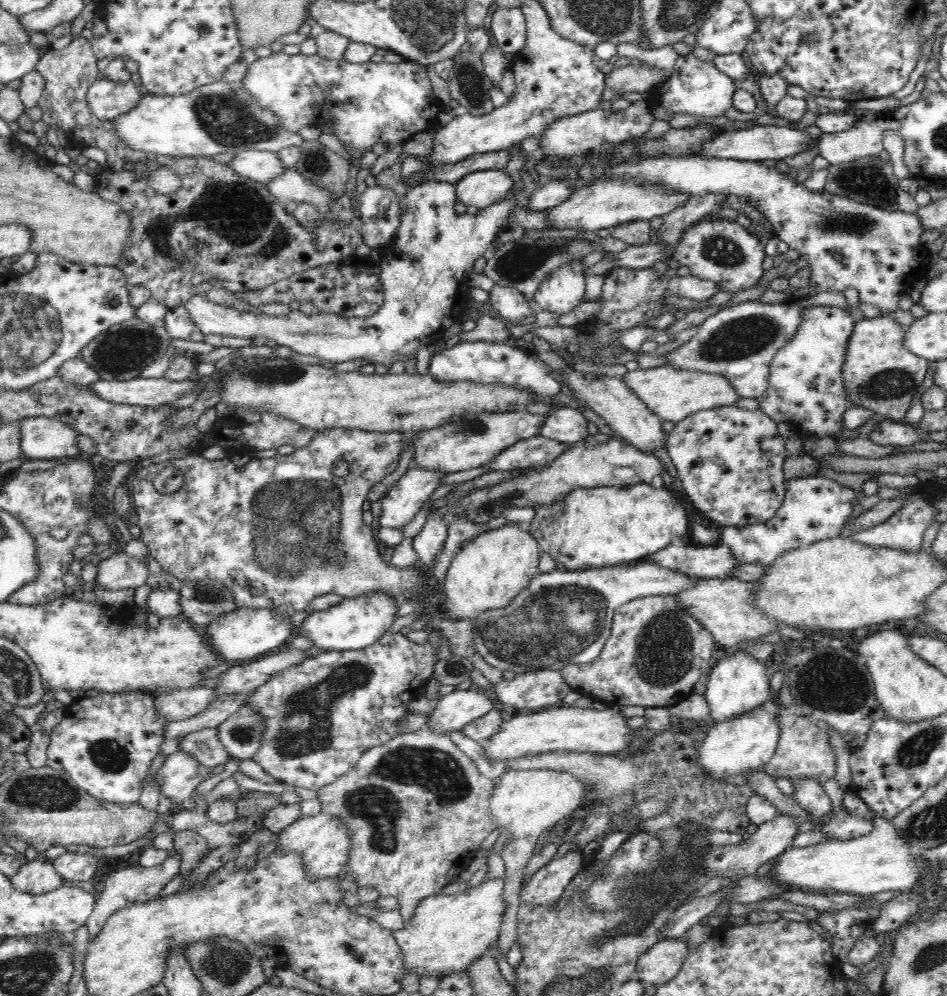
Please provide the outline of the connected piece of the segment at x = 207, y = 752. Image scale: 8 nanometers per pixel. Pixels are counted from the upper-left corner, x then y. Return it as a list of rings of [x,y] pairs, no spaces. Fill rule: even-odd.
[[[217,728],[190,732],[183,735],[179,741],[179,750],[193,756],[202,766],[214,767],[234,760],[220,744]]]

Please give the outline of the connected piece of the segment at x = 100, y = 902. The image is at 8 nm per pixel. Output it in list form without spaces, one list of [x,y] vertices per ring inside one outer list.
[[[172,851],[170,856],[160,866],[146,868],[145,866],[138,865],[106,872],[104,880],[102,880],[104,890],[100,891],[99,896],[95,898],[93,911],[87,918],[86,926],[89,928],[89,941],[101,931],[108,917],[114,914],[116,910],[132,906],[132,904],[142,904],[154,898],[164,888],[168,880],[178,876],[180,865],[179,854]]]

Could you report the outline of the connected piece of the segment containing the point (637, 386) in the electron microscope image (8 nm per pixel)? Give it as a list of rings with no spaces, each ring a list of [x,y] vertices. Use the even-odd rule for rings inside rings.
[[[667,366],[642,368],[628,371],[621,379],[625,385],[659,418],[664,421],[680,422],[700,410],[734,405],[741,398],[733,386],[721,374],[676,370]]]

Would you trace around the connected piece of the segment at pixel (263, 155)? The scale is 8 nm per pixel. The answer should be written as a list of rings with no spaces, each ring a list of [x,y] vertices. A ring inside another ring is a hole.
[[[244,150],[236,154],[229,164],[238,176],[264,184],[287,169],[279,160],[278,154],[267,151]]]

